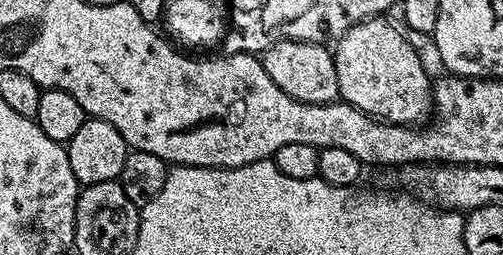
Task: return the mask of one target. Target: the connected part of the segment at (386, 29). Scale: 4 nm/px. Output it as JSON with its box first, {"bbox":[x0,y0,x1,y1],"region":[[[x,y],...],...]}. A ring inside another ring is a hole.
{"bbox":[332,16,434,127],"region":[[[384,16],[362,19],[358,25],[348,29],[343,36],[337,38],[332,55],[340,100],[354,105],[359,111],[377,118],[378,121],[388,121],[390,125],[417,127],[430,120],[434,112],[433,85],[429,81],[424,63],[421,62],[422,54],[413,48],[406,34]]]}

